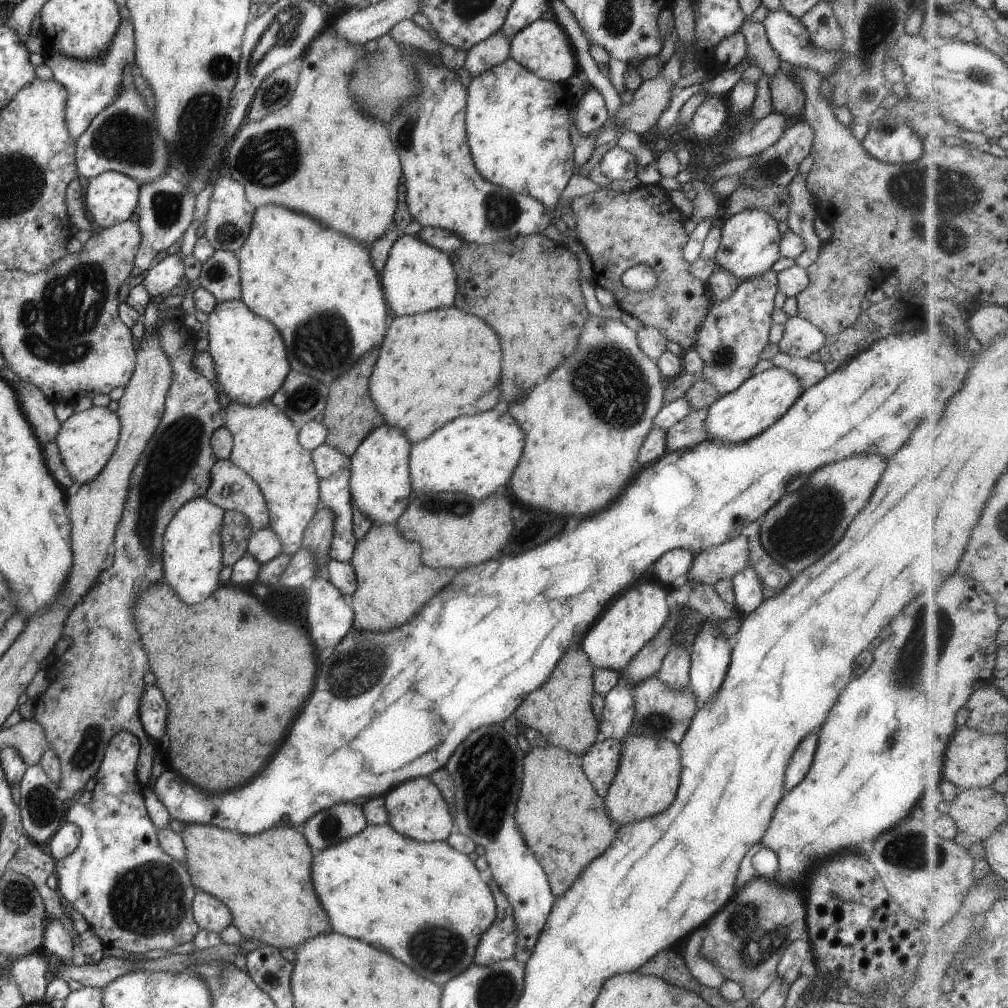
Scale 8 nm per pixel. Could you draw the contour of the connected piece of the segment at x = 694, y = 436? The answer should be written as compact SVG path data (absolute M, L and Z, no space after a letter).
M709 407L694 409L682 420L674 423L668 430L665 445L668 451L672 452L683 448L692 448L707 439L705 425Z

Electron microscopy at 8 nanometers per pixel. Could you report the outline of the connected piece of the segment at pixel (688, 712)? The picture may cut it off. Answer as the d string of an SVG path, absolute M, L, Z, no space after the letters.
M654 675L634 687L633 693L635 715L630 732L658 740L671 740L678 745L688 730L692 717L700 707L693 690L689 686L684 690L671 689L657 675Z

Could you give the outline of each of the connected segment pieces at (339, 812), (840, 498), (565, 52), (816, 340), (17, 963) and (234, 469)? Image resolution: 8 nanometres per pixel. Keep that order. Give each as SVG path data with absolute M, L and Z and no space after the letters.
M334 804L302 826L305 839L314 853L320 852L366 828L364 811L356 804Z
M866 453L830 463L815 470L802 488L786 493L762 518L760 540L766 552L795 577L820 560L850 526L854 516L868 502L882 472L886 470L886 458Z
M540 17L517 32L511 38L510 57L537 77L557 83L565 84L570 76L580 72L570 36L554 18L545 20Z
M797 314L784 323L782 339L778 346L782 353L806 359L824 344L825 334L811 322Z
M37 951L14 959L13 966L2 974L3 977L14 981L23 994L24 1005L42 1001L47 991L46 957Z
M217 459L214 463L211 468L211 483L204 495L211 503L222 508L224 512L235 510L245 514L254 531L270 526L269 510L261 488L251 476L248 476L230 459Z

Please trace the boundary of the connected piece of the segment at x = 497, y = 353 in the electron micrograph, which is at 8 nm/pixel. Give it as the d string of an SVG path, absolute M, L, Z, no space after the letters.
M456 305L395 316L380 344L378 362L369 380L369 393L384 423L398 427L414 444L456 416L475 415L494 408L500 398L500 362L502 350L498 334L482 318L462 312Z

